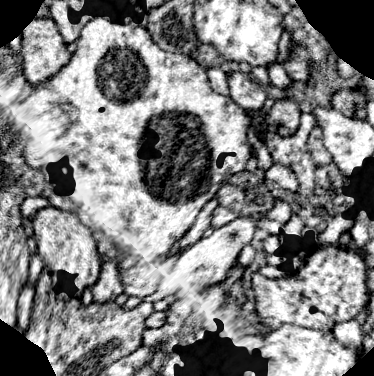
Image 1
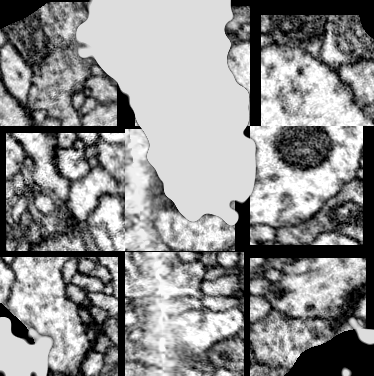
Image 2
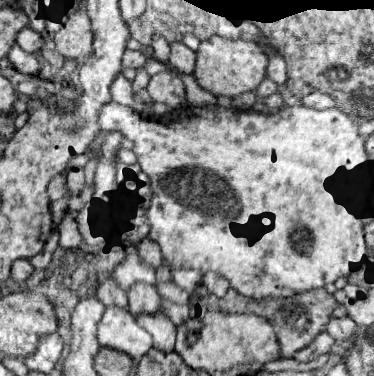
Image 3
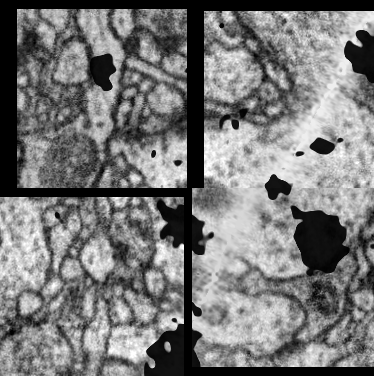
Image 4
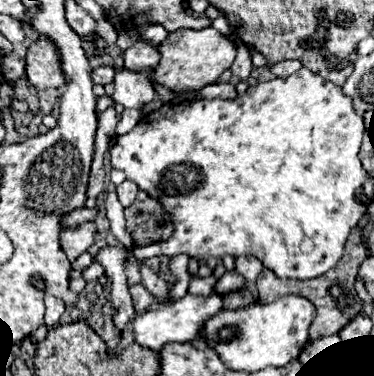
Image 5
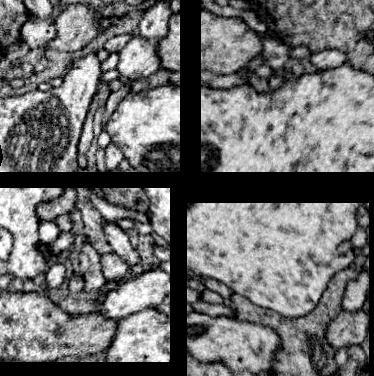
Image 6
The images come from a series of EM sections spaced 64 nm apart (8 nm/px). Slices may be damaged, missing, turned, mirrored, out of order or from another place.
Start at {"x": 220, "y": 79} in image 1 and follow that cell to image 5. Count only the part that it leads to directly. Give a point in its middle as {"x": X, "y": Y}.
{"x": 252, "y": 269}

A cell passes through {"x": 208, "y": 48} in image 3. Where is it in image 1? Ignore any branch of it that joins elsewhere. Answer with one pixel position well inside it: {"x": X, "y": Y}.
{"x": 71, "y": 249}

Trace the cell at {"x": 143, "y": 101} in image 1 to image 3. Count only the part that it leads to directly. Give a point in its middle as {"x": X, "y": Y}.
{"x": 277, "y": 202}

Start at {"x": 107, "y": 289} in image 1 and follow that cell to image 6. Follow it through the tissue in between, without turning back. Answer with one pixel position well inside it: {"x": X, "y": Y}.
{"x": 155, "y": 26}

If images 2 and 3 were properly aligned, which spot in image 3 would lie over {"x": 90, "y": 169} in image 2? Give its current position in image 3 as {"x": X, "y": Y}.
{"x": 125, "y": 101}

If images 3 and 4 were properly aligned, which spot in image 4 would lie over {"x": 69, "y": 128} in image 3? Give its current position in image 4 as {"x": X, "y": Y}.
{"x": 71, "y": 162}

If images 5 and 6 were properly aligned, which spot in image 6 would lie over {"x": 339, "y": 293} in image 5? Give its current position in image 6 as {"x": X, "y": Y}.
{"x": 314, "y": 341}

